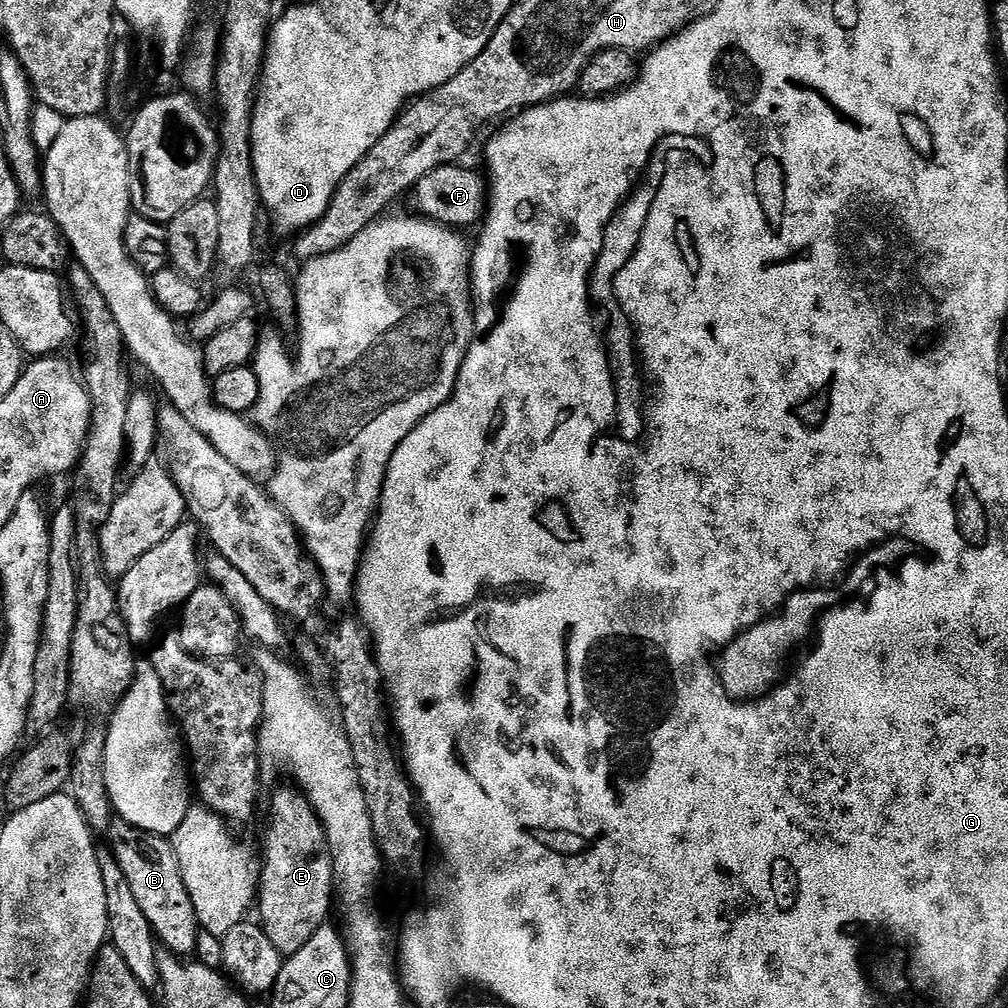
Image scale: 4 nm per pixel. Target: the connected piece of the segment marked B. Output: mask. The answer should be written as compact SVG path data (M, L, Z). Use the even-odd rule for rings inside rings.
M119 818L113 819L108 827L106 839L118 866L122 866L122 874L126 874L126 879L130 881L130 891L134 893L142 914L146 914L146 922L150 922L157 941L174 956L191 957L202 929L196 920L194 902L182 878L173 841L155 836L152 832L143 832L141 828Z

